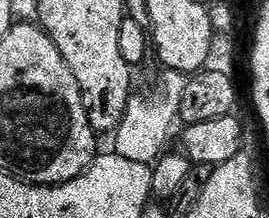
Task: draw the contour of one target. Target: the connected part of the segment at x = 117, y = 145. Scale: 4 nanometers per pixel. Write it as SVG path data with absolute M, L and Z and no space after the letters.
M163 70L161 74L156 91L148 95L138 93L132 97L126 115L113 136L113 152L130 162L146 166L155 164L165 154L172 125L177 122L187 76L172 70Z

